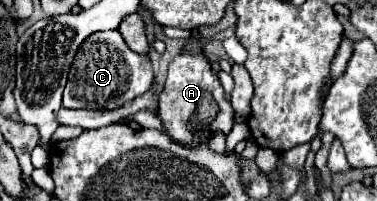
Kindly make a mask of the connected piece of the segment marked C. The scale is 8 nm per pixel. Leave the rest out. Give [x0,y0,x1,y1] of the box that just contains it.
[63,30,151,110]

